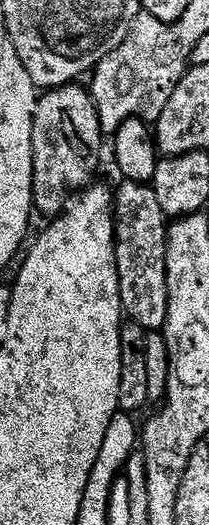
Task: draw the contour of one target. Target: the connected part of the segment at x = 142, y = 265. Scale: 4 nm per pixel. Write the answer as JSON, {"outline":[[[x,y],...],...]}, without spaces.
{"outline":[[[145,183],[121,184],[122,188],[114,191],[114,252],[120,281],[120,297],[125,318],[131,323],[142,326],[143,332],[158,333],[165,328],[168,317],[168,273],[166,272],[166,232],[168,217],[156,201],[153,186]]]}

